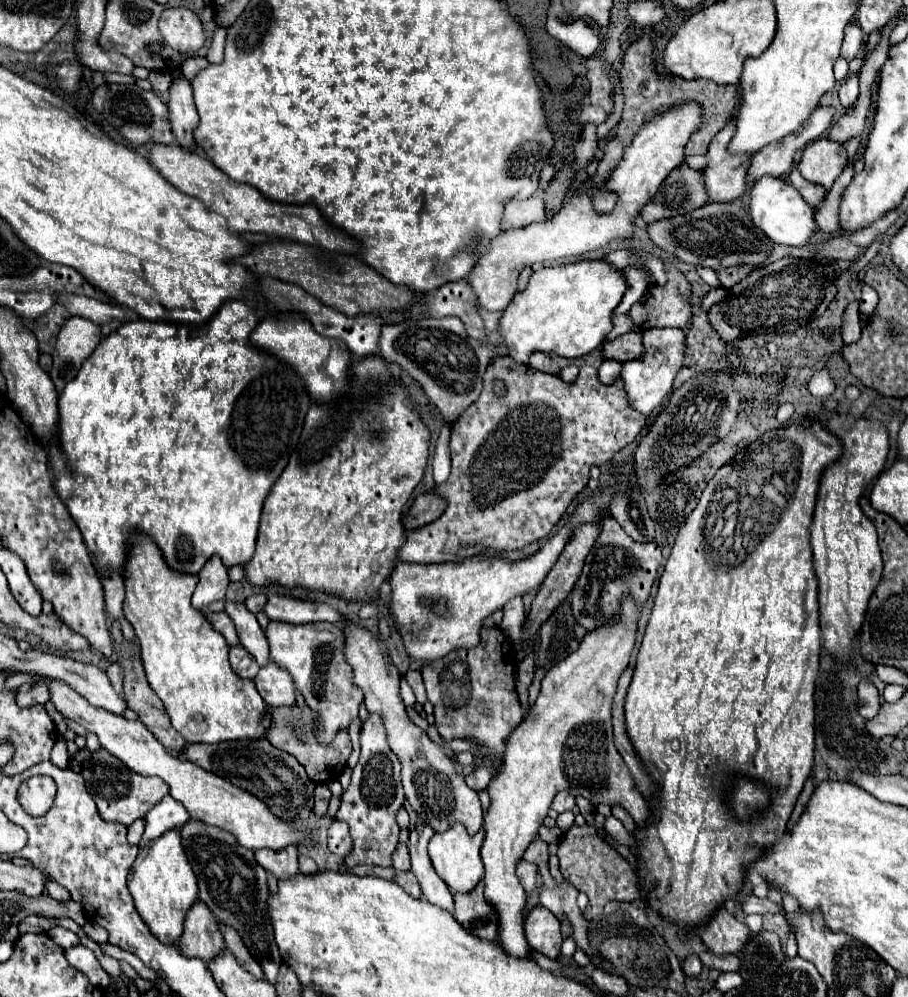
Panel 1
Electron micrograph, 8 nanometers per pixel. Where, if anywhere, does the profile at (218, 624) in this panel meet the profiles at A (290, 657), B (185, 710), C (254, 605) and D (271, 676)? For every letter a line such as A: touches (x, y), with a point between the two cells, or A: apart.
A: apart
B: touches (216, 630)
C: apart
D: apart

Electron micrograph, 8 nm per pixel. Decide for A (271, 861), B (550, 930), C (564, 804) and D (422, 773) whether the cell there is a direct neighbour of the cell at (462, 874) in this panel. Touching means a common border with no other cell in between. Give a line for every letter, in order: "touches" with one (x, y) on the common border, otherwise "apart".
A: apart
B: apart
C: apart
D: touches (460, 824)

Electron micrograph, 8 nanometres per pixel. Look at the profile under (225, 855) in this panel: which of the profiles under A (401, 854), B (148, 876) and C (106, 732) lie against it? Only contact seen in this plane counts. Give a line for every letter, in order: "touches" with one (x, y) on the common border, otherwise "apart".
A: apart
B: touches (189, 863)
C: touches (223, 829)

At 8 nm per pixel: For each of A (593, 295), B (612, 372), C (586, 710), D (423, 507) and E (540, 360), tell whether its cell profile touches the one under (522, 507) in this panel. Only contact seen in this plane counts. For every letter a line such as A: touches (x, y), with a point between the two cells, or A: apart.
A: touches (515, 360)
B: touches (611, 383)
C: apart
D: touches (439, 516)
E: touches (542, 371)

